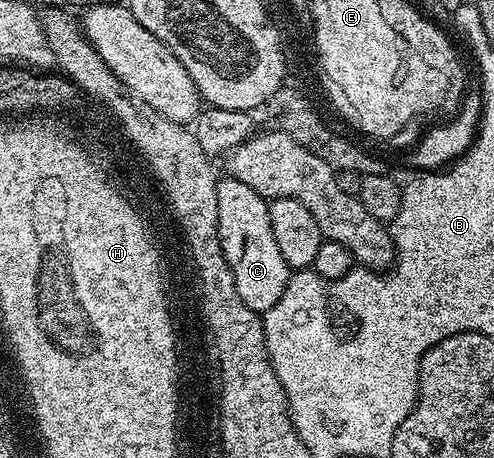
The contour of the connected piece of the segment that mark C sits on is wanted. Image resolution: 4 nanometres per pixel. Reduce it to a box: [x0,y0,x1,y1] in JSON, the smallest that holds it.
[217,174,290,314]

